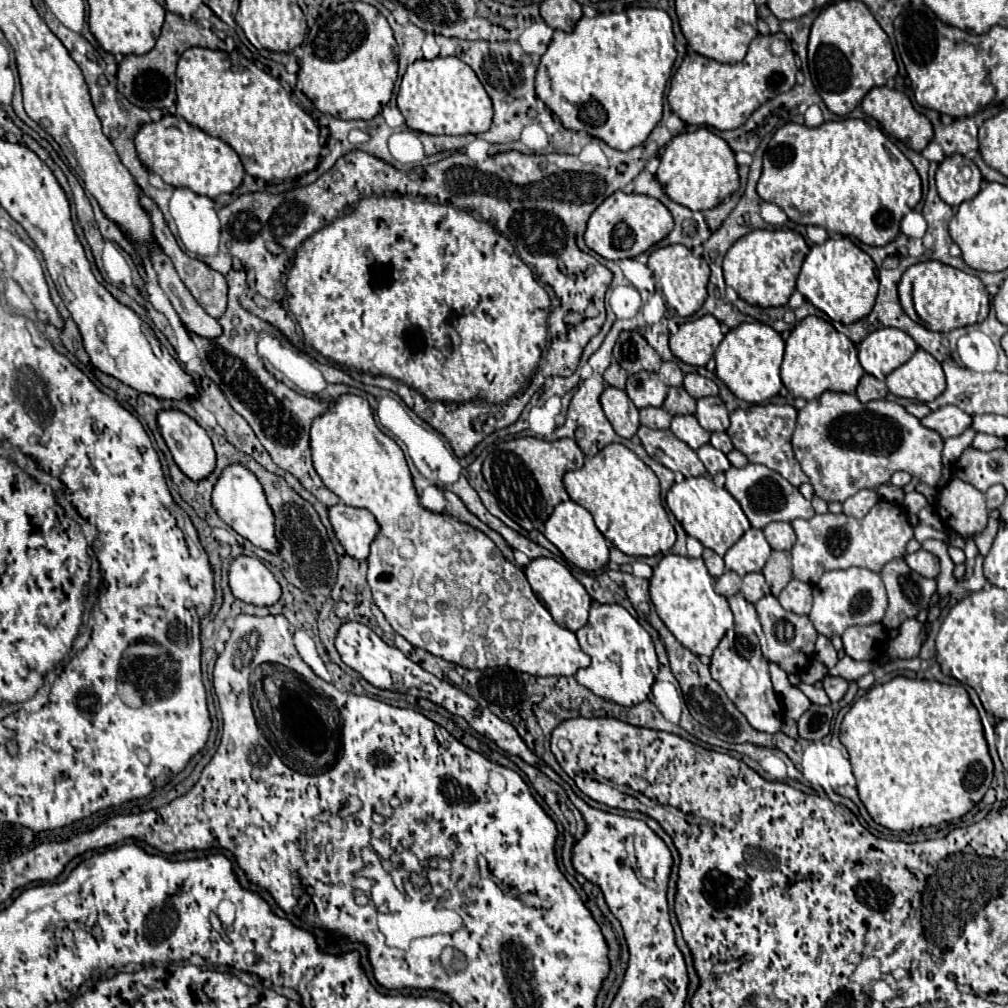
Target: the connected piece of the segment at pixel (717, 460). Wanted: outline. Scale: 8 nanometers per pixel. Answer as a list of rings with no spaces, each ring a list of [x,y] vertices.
[[[711,444],[701,446],[701,448],[697,450],[697,456],[699,456],[699,460],[705,464],[705,468],[707,468],[707,472],[709,472],[711,476],[715,476],[715,474],[719,474],[719,472],[727,472],[727,470],[731,468],[727,456],[725,456],[721,450],[713,448]]]

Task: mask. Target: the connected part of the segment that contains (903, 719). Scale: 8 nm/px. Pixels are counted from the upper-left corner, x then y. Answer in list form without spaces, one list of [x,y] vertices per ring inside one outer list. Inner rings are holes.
[[[905,676],[877,684],[845,714],[841,744],[849,752],[863,806],[877,824],[889,830],[917,830],[961,818],[985,796],[993,780],[993,762],[979,712],[963,686]]]

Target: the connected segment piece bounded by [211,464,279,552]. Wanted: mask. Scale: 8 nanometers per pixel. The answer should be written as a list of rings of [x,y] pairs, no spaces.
[[[231,464],[227,466],[215,486],[213,486],[213,494],[211,494],[211,504],[215,508],[215,512],[219,514],[219,518],[229,524],[237,534],[241,534],[243,538],[251,540],[255,546],[269,550],[269,552],[277,552],[279,544],[275,540],[275,526],[273,526],[273,512],[267,504],[267,498],[263,494],[261,484],[257,482],[257,478],[241,464]]]

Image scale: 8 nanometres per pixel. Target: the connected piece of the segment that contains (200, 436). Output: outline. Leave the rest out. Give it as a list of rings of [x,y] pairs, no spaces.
[[[159,410],[157,426],[159,426],[159,432],[161,432],[173,460],[191,480],[201,480],[215,470],[215,450],[213,450],[211,438],[193,418],[189,418],[181,410]]]

